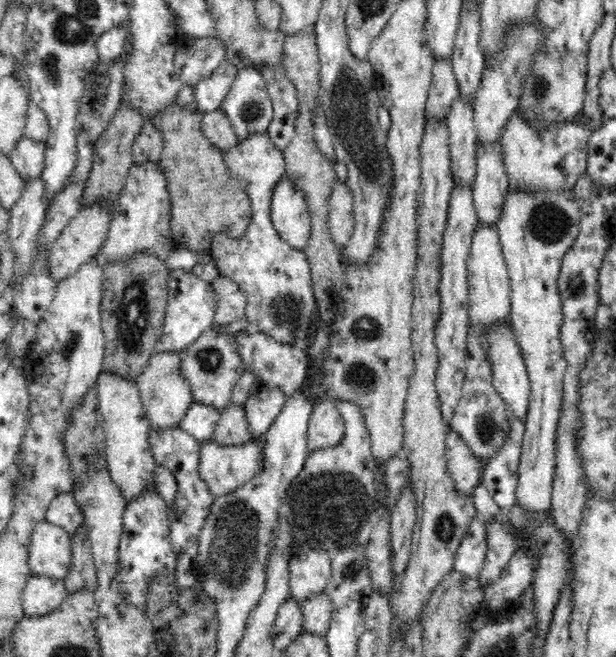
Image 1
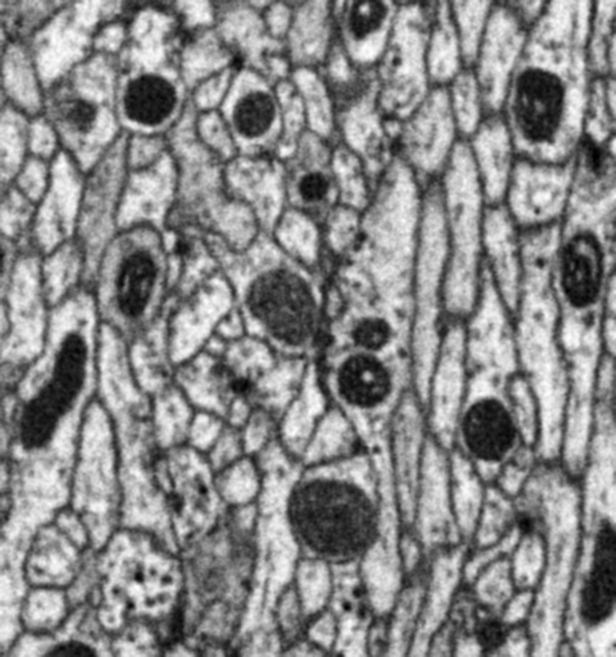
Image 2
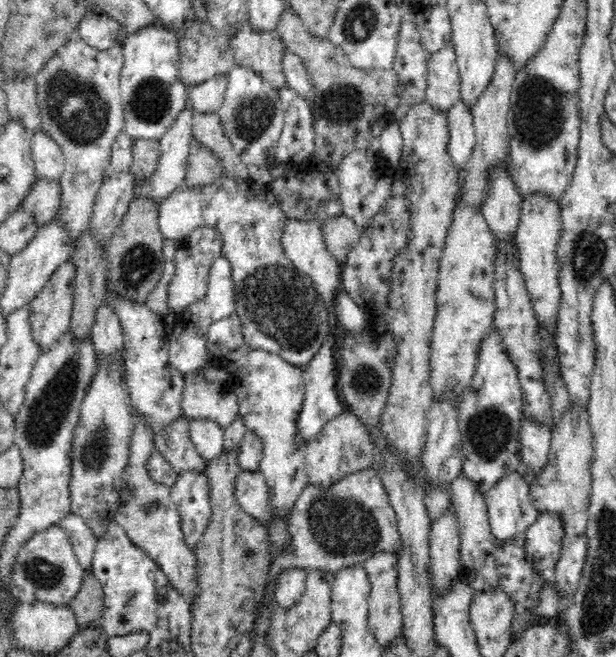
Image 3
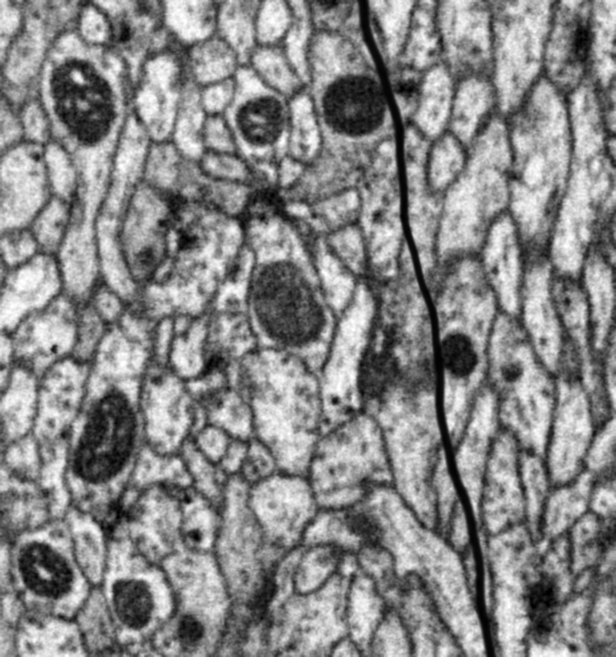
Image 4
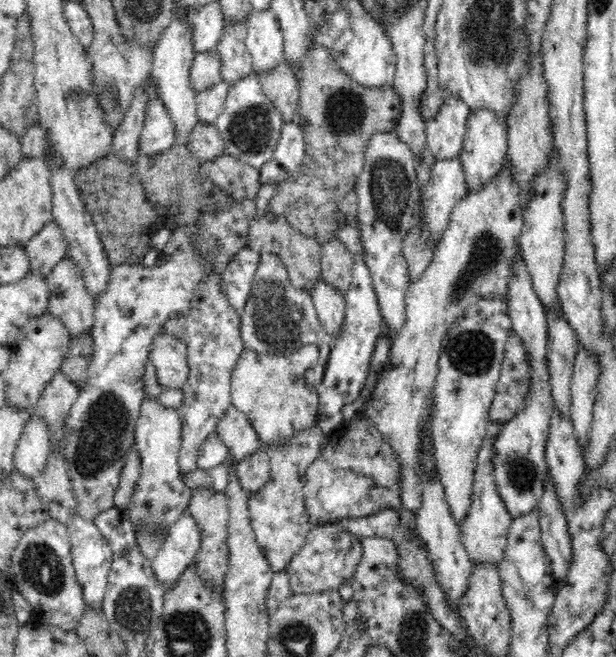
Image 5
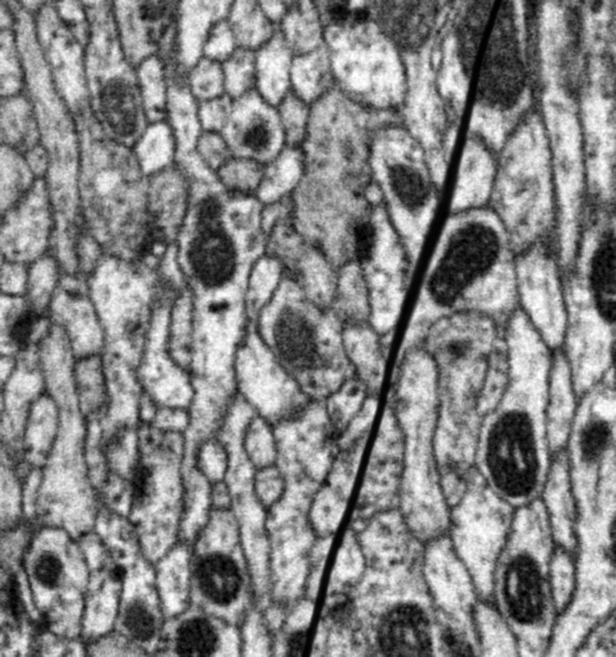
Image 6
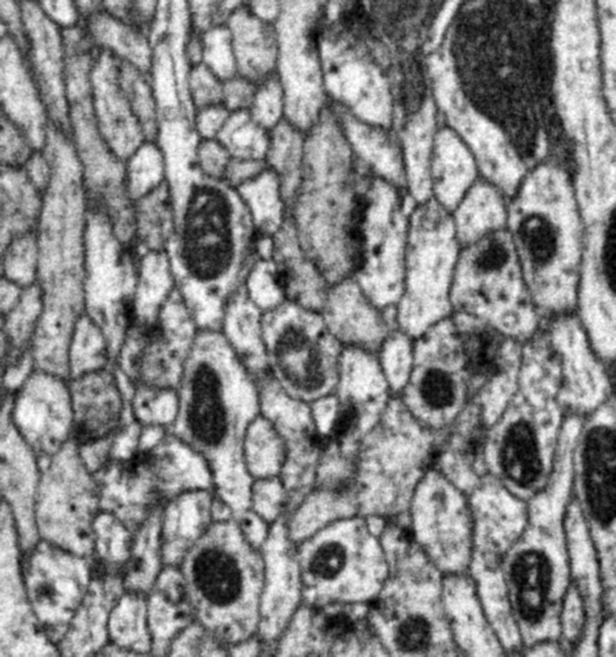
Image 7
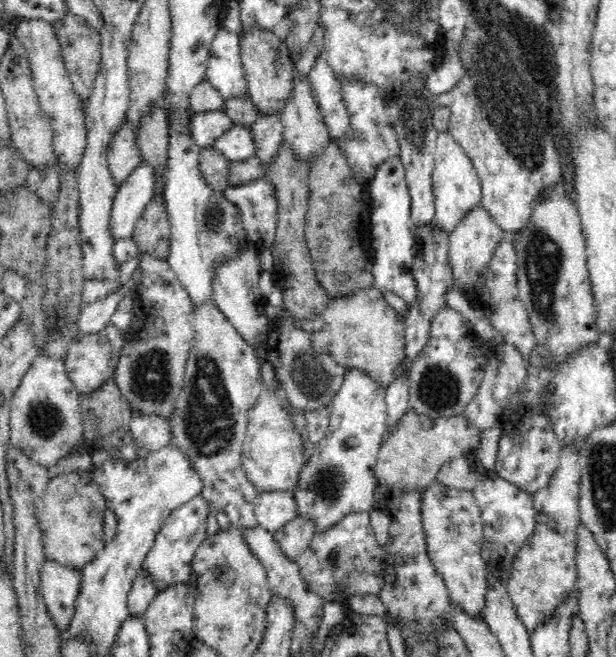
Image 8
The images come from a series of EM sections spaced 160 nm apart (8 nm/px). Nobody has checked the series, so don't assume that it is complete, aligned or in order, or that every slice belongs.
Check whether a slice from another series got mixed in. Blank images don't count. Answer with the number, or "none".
none

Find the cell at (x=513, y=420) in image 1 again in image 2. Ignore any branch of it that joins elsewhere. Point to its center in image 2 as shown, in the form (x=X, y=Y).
(x=515, y=472)

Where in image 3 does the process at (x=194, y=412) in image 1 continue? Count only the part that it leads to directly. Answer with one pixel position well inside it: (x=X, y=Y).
(x=208, y=438)

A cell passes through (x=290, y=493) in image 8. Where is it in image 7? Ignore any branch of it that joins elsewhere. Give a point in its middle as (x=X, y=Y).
(x=270, y=496)

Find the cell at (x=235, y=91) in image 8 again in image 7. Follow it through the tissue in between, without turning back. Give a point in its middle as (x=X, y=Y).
(x=218, y=49)

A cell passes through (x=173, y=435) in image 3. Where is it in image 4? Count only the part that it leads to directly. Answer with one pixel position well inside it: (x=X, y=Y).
(x=209, y=479)

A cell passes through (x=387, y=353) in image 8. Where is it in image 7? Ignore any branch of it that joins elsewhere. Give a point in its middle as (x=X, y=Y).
(x=347, y=314)

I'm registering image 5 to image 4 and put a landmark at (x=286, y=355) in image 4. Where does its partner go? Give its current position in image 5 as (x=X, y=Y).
(x=278, y=357)

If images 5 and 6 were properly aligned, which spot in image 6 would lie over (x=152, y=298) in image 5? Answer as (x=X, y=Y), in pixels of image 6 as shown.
(x=157, y=299)

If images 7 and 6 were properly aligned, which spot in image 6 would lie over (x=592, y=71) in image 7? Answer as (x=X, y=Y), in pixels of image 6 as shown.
(x=586, y=69)

